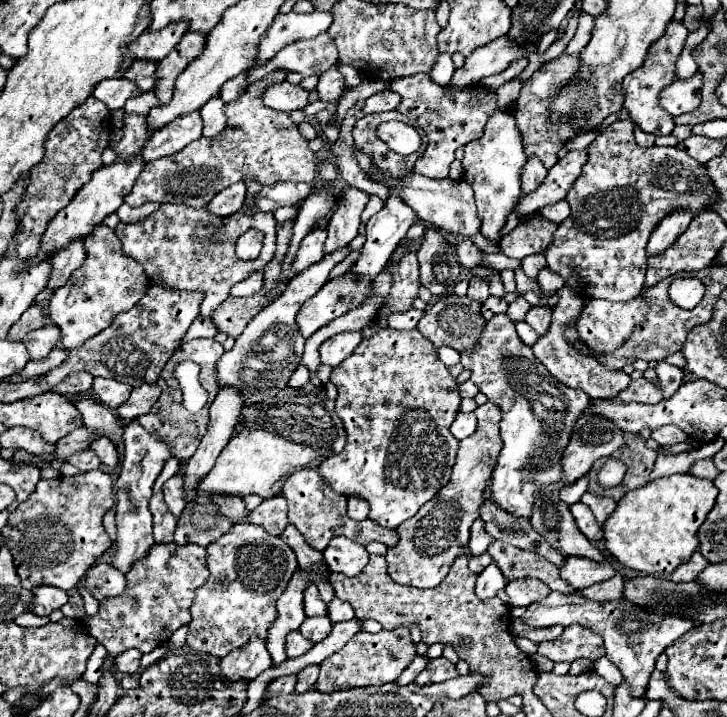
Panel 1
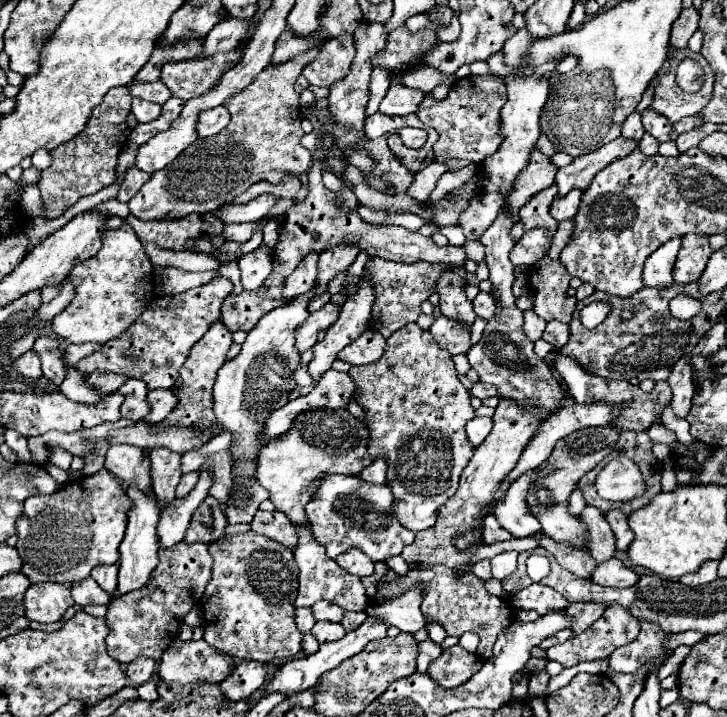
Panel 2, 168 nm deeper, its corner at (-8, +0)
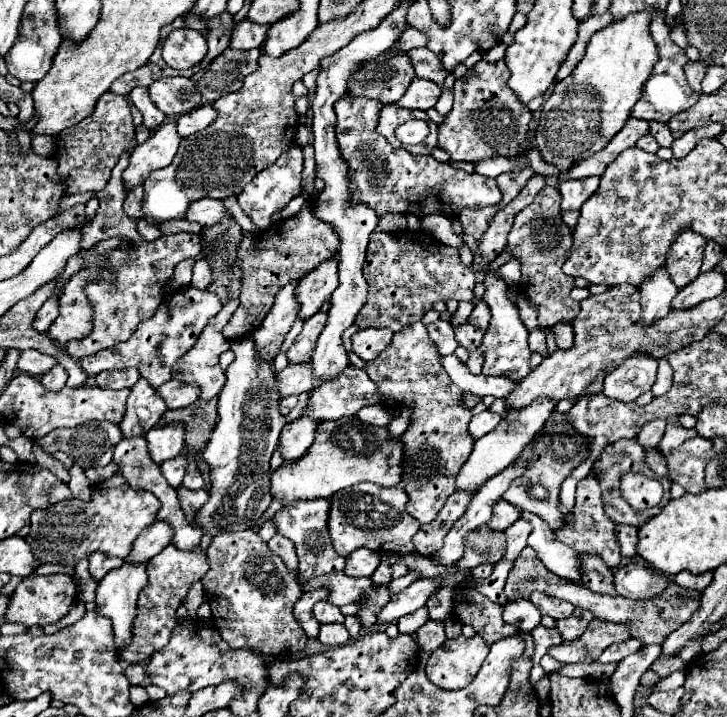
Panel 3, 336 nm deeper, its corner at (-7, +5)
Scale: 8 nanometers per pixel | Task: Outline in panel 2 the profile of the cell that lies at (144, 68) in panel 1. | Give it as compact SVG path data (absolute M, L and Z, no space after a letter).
M232 51L232 53L216 53L194 61L168 63L162 67L162 81L168 85L172 95L190 101L216 87L222 75L228 69L236 67L240 61L242 51Z

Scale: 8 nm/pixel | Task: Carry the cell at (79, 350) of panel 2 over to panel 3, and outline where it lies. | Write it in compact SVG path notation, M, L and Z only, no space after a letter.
M177 232L171 236L157 238L153 242L141 242L135 244L133 254L127 254L123 250L115 250L111 254L111 268L115 272L115 286L109 284L89 284L87 286L87 296L95 306L95 316L93 316L93 332L83 338L83 340L71 340L65 344L65 350L69 356L75 360L81 360L85 356L91 356L99 350L111 348L119 342L125 342L131 338L139 322L147 320L153 316L163 300L163 280L167 280L175 268L177 262L187 260L187 258L197 258L201 252L201 242L199 234L193 232Z

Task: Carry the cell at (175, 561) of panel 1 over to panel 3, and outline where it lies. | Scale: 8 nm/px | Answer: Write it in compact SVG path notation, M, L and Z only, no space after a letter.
M169 544L165 550L161 550L157 556L153 556L147 562L149 582L139 594L131 642L127 646L123 646L123 650L117 652L121 660L125 660L127 664L145 662L169 642L169 634L177 624L175 610L183 604L191 584L201 580L207 570L209 570L209 562L207 562L207 554L201 550L201 546L197 546L195 550L179 550L177 546Z

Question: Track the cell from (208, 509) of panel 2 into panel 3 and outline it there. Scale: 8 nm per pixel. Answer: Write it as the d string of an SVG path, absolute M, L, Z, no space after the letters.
M179 486L179 490L177 490L177 494L179 494L179 502L181 502L181 508L183 508L183 512L187 514L187 522L191 522L193 526L197 524L197 512L203 508L203 504L207 502L207 498L209 498L209 492L207 490L187 490L187 488L183 488L183 486Z

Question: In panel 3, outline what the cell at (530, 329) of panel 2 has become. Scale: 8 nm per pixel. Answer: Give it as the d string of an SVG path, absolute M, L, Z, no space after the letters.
M543 328L531 330L529 332L529 348L531 348L531 352L541 352L543 356L547 356L547 352L545 352L545 338L547 338L547 334L545 334Z

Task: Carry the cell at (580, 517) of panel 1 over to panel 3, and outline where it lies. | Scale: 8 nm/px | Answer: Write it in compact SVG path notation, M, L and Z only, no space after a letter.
M593 476L583 478L577 484L577 498L575 498L575 520L569 526L563 526L555 532L555 538L567 546L571 546L577 552L589 552L599 556L609 568L617 568L621 564L621 550L619 550L619 542L613 534L615 524L611 522L611 518L605 514L603 510L603 502L601 502L601 490L599 484Z

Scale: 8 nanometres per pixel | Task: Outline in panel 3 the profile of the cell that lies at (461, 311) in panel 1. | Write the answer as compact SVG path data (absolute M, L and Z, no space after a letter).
M437 320L437 322L429 324L427 330L429 330L429 338L437 344L441 356L445 356L445 354L453 354L455 348L459 346L459 342L455 340L455 334L453 334L453 328L451 328L449 322L445 322L445 320Z

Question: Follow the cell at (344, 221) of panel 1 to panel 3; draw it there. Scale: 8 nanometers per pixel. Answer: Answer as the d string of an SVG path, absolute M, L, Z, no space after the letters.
M333 256L327 262L321 262L315 270L311 270L307 278L301 278L295 290L297 302L301 304L301 310L299 310L301 320L311 318L321 308L321 304L331 298L333 290L337 288L335 286L337 268L339 268L339 260L337 256Z

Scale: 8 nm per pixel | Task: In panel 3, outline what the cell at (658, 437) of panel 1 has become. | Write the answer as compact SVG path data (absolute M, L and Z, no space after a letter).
M651 420L641 428L637 440L645 448L655 448L663 438L663 434L665 434L665 420Z

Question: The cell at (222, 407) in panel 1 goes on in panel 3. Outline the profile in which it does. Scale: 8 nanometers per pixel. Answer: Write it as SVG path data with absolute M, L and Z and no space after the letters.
M155 520L155 524L147 526L147 530L143 530L137 536L127 560L133 564L147 562L149 558L157 556L169 544L171 544L171 526L167 526L167 522L163 520Z

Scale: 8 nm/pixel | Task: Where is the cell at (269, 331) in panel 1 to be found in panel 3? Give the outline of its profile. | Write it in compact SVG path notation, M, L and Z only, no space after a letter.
M251 338L233 342L231 350L235 352L233 364L225 370L227 382L223 390L219 392L219 420L213 430L211 440L207 442L203 450L203 460L211 468L211 498L209 502L199 510L197 522L205 530L205 534L221 534L227 530L251 528L253 520L257 520L271 504L269 494L269 460L273 450L279 444L281 428L285 426L285 418L279 412L279 386L277 386L277 374L273 372L273 360L271 362L259 362L259 352L255 350L255 342Z

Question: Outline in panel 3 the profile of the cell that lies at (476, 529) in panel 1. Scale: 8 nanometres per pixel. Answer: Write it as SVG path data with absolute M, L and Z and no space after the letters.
M501 500L501 502L497 502L495 514L493 514L493 518L489 520L487 526L489 526L491 530L495 530L495 532L503 532L503 530L507 530L515 520L519 520L519 516L521 516L521 512L519 512L515 506L511 506L509 502Z

